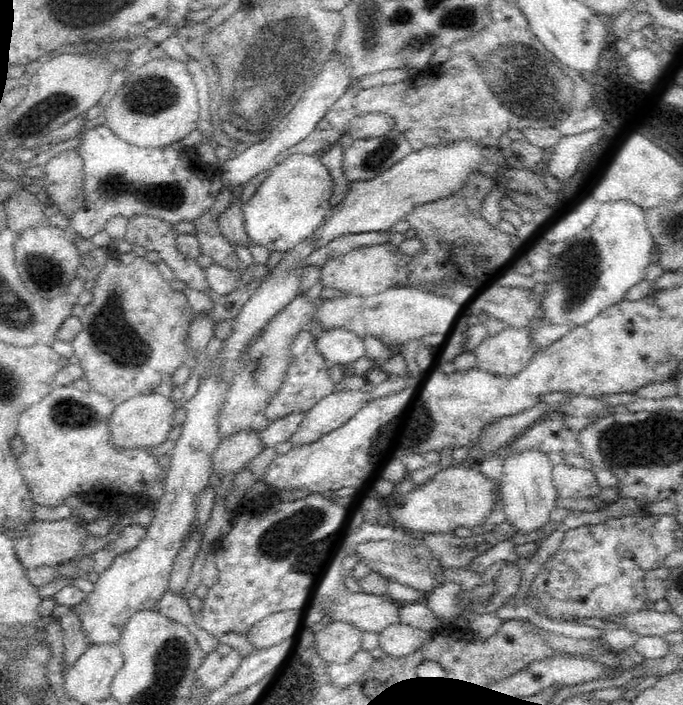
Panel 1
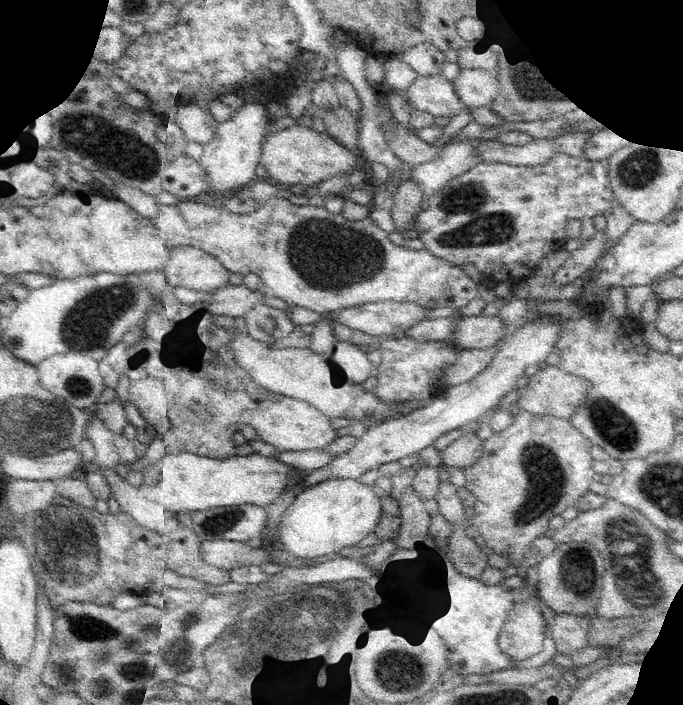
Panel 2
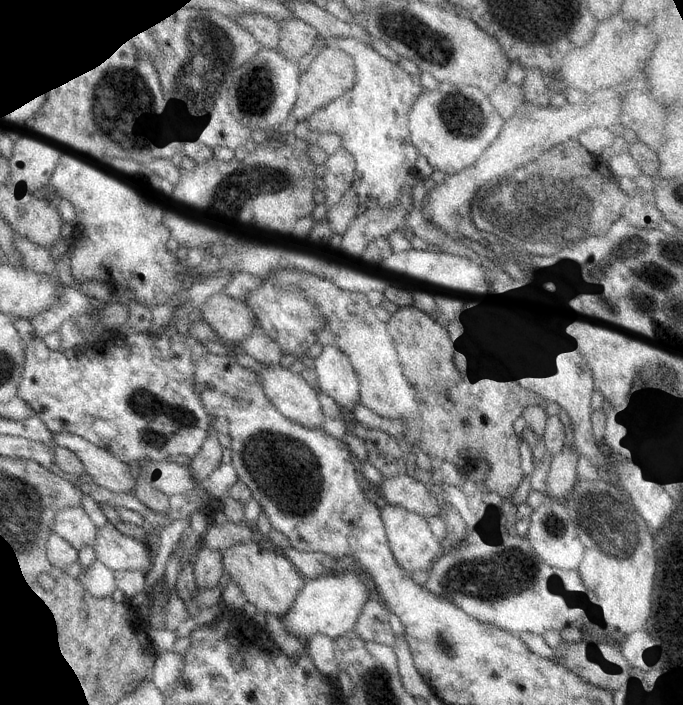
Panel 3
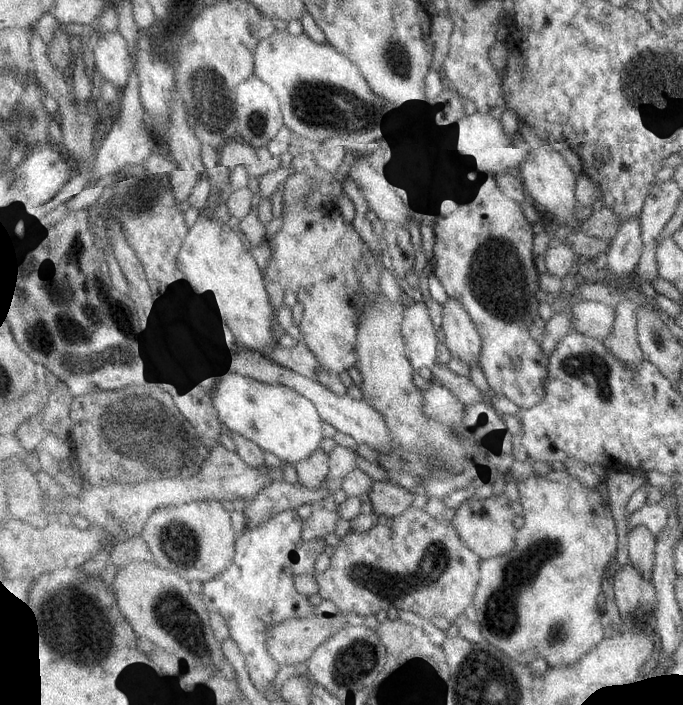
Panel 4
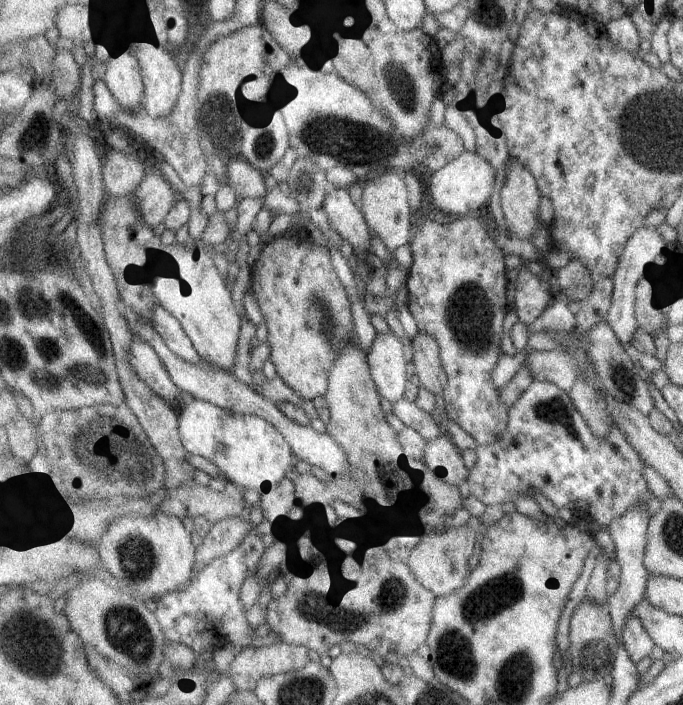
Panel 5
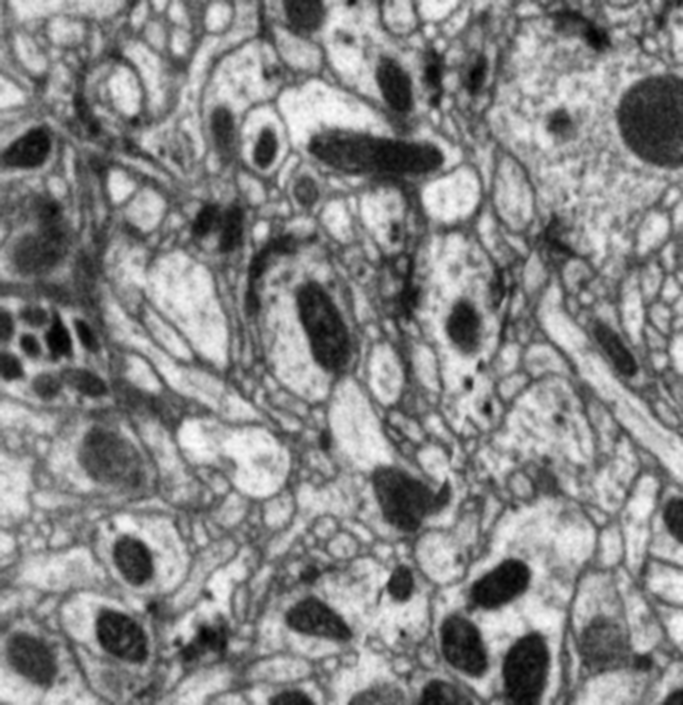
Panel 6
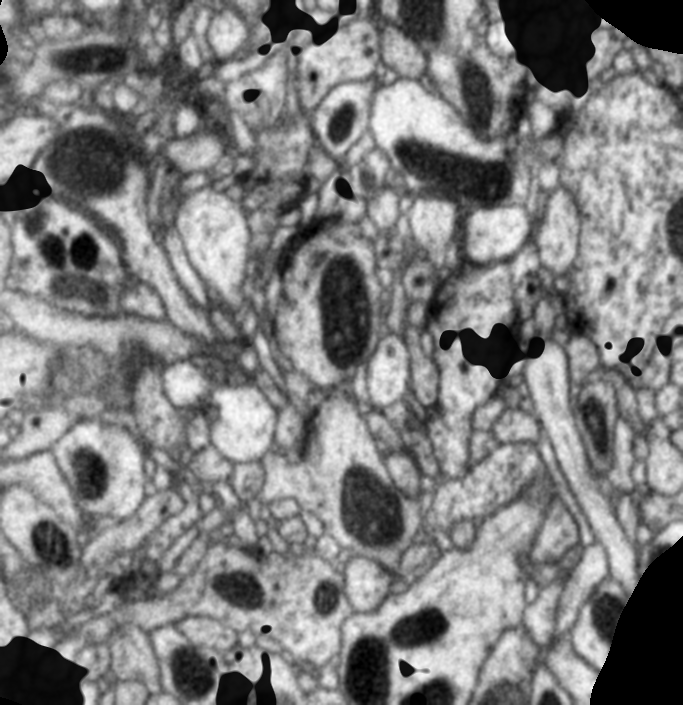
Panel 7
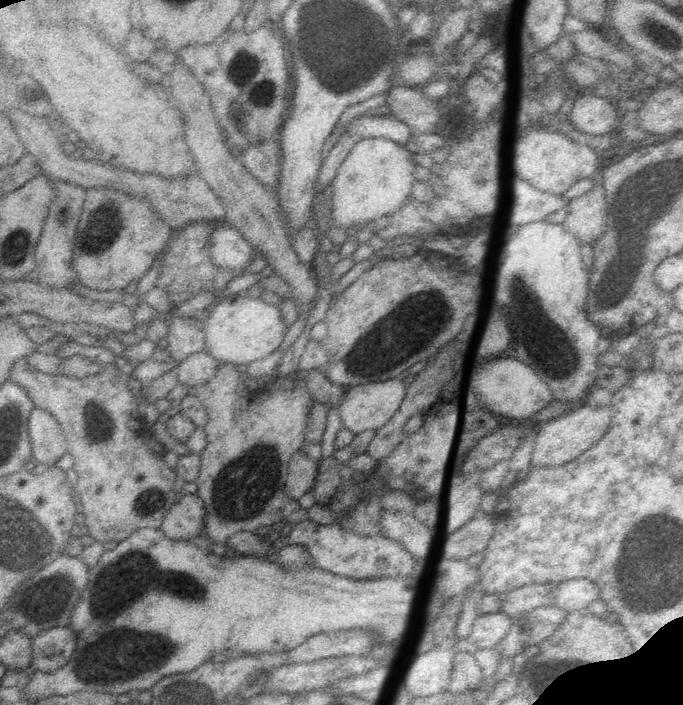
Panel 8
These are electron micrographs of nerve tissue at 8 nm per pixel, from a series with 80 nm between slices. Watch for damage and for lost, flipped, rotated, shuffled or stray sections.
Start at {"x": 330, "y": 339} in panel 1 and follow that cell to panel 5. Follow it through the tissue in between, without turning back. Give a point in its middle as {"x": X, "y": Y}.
{"x": 388, "y": 360}

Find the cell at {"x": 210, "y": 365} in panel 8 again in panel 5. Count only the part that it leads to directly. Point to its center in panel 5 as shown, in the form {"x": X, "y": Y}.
{"x": 277, "y": 504}

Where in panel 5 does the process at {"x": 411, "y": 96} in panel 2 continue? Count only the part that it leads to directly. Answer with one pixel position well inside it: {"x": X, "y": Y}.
{"x": 651, "y": 319}

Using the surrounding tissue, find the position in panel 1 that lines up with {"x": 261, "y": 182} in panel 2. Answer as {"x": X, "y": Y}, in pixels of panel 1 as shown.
{"x": 486, "y": 458}

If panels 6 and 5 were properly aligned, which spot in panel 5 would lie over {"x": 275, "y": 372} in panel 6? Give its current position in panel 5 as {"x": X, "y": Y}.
{"x": 279, "y": 362}

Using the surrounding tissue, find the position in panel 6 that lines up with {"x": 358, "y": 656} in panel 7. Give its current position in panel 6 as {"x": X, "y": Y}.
{"x": 451, "y": 628}

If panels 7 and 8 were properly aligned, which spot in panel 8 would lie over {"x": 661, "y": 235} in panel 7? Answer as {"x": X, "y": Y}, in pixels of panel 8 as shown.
{"x": 626, "y": 521}

